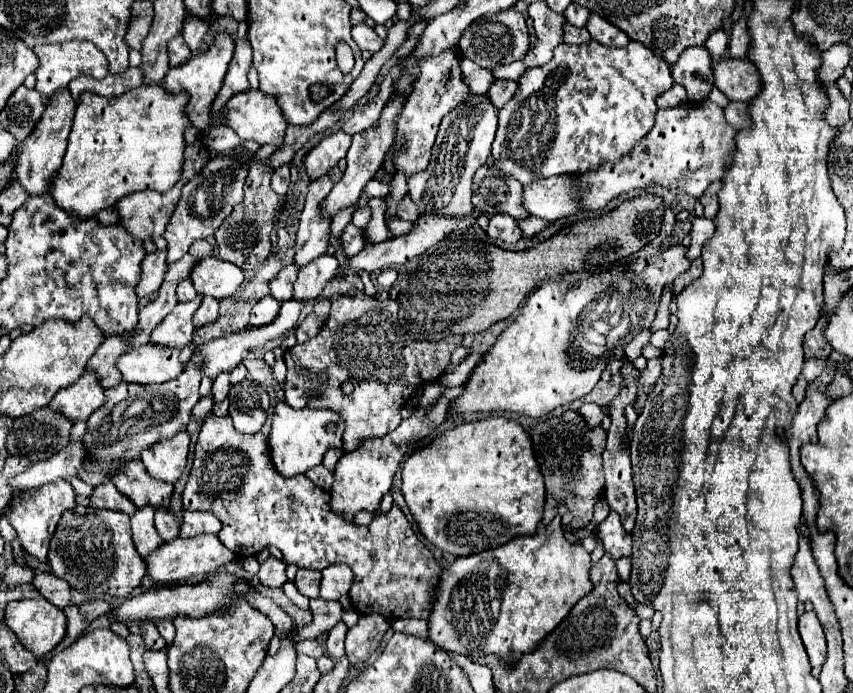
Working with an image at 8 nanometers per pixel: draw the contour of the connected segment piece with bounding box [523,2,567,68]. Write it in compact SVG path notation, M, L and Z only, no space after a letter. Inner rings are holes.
M545 2L529 4L529 16L535 28L535 44L523 56L527 68L543 66L553 58L553 50L563 42L563 26L567 24L563 14L557 14L547 8Z

